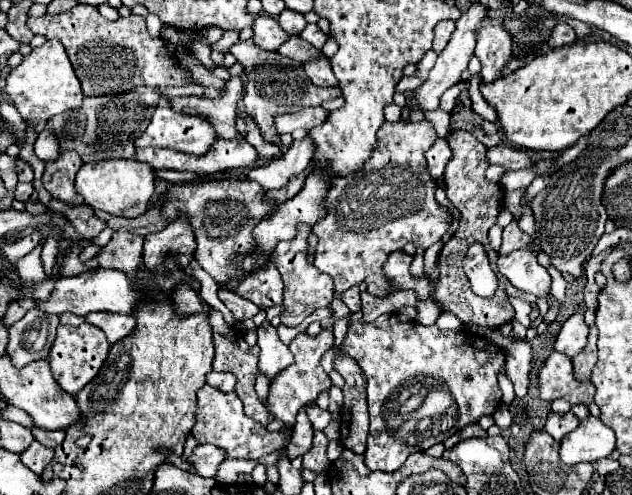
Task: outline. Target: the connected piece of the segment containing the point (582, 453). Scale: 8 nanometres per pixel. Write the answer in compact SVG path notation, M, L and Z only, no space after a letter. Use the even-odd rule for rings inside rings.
M588 416L576 430L566 434L560 442L560 458L566 464L580 464L580 462L596 462L606 458L616 448L614 430L610 430L600 418Z

